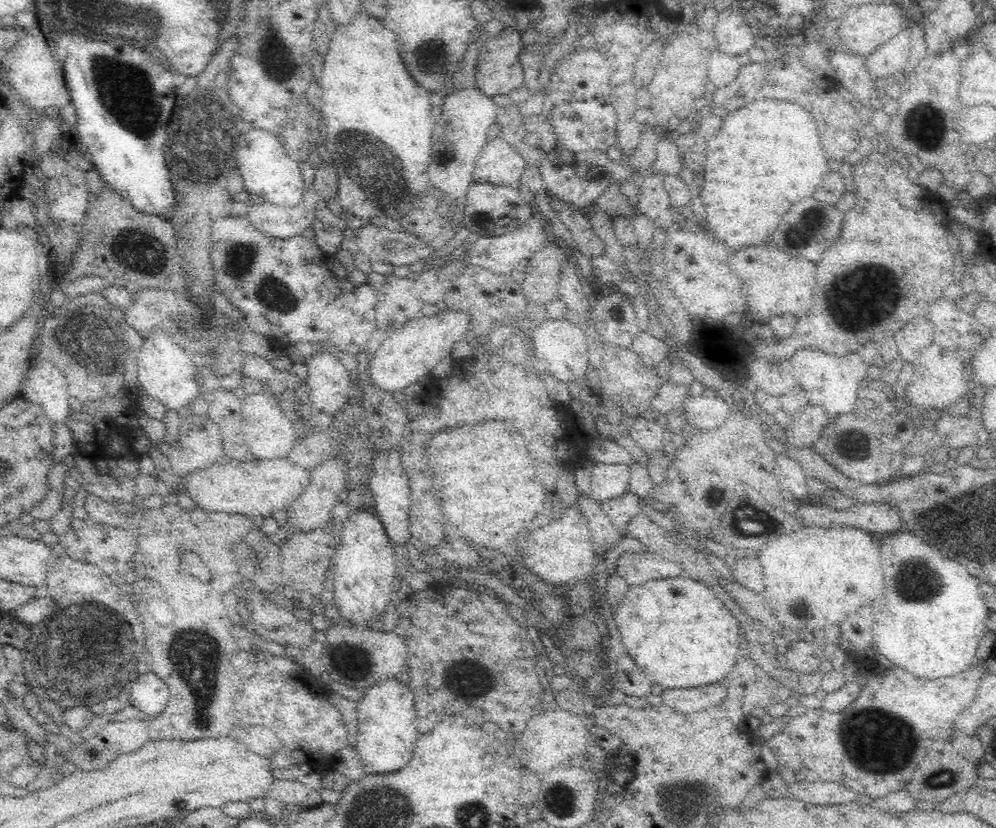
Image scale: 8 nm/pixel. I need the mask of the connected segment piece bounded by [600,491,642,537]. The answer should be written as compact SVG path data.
M631 491L612 500L600 502L600 507L606 512L616 531L625 537L628 534L628 524L638 513L642 512L641 505L640 498Z

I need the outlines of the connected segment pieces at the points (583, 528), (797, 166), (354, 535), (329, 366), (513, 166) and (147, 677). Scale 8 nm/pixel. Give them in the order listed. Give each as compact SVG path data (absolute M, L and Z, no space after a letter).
M575 504L573 508L562 511L559 518L551 520L546 528L533 529L532 533L524 538L523 552L518 559L524 568L528 568L532 574L542 578L544 589L554 589L561 585L579 585L582 587L586 577L592 572L596 564L596 554L592 545L588 521L582 514L580 505Z
M756 100L728 114L722 122L720 132L708 142L704 184L700 192L700 200L706 208L706 226L702 228L706 228L708 234L712 234L731 250L756 246L776 230L780 218L794 202L814 194L826 174L828 158L822 152L814 118L798 104L778 100Z
M351 509L344 520L341 542L331 558L329 574L333 592L329 600L336 604L340 616L349 620L352 626L367 628L370 619L386 612L386 606L391 601L390 593L399 579L394 546L376 509Z
M320 350L304 364L308 372L303 386L314 408L332 416L344 408L350 396L362 396L362 388L350 381L346 367L329 352Z
M500 137L490 140L483 147L475 162L472 178L475 182L518 188L528 164L506 141Z
M154 671L135 674L125 683L124 690L130 695L131 704L151 718L166 708L170 696L169 686Z

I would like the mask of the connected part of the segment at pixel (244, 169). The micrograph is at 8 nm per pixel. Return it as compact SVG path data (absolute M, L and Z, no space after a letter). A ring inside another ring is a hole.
M250 126L241 128L236 148L237 168L235 175L243 179L244 188L257 198L282 207L296 206L304 194L304 180L299 163L292 160L282 148L282 144L263 129Z

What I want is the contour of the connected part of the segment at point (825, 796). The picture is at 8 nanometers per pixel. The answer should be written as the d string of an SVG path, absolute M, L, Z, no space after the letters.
M797 779L795 783L790 784L790 792L810 804L842 804L858 798L856 792L836 782L802 782Z

